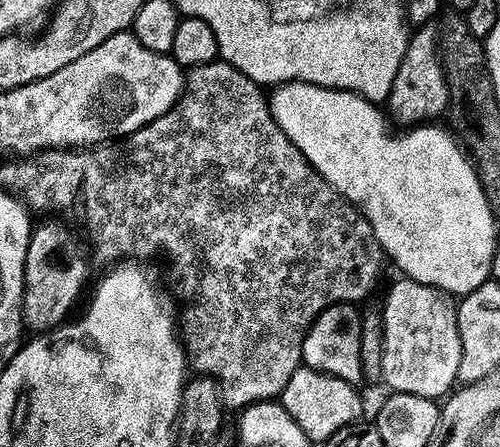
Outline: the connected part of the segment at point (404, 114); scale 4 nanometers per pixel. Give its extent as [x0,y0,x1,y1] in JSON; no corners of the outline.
[385,23,450,128]

